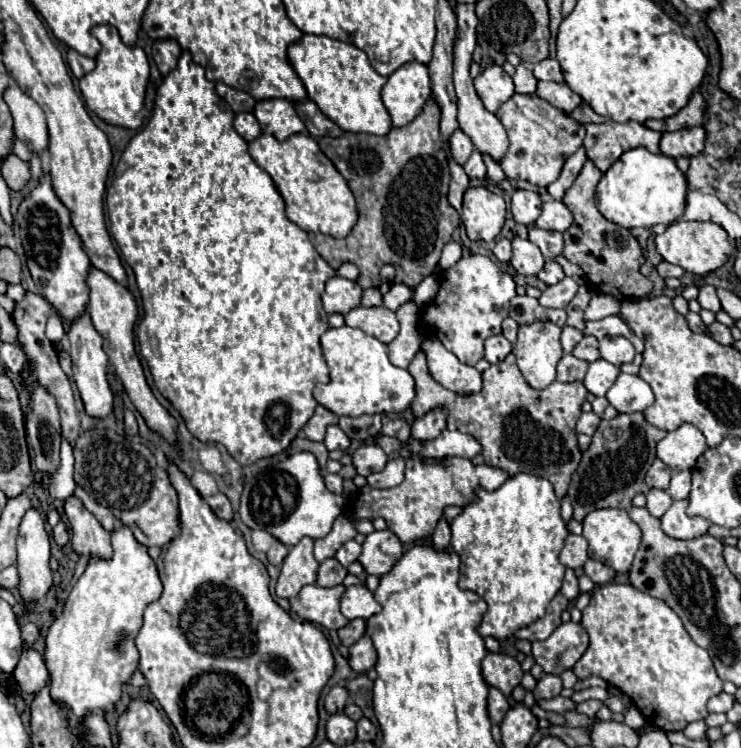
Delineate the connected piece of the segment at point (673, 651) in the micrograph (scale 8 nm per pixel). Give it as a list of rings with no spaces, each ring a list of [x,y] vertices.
[[[609,582],[597,586],[593,590],[589,606],[583,610],[581,626],[589,634],[589,648],[573,666],[575,676],[579,680],[599,676],[605,682],[613,684],[633,700],[633,704],[643,712],[649,724],[659,726],[665,732],[683,730],[689,722],[705,718],[709,714],[707,700],[723,690],[723,682],[719,680],[707,650],[693,642],[693,638],[683,628],[679,616],[663,600],[657,600],[647,592],[637,590],[633,584]]]

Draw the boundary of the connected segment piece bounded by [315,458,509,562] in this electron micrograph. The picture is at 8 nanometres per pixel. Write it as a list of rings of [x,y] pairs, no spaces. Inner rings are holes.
[[[407,458],[407,468],[405,468],[405,480],[389,490],[377,490],[371,486],[359,488],[356,503],[349,511],[344,512],[335,520],[331,532],[325,538],[315,540],[315,558],[317,562],[323,562],[325,558],[335,556],[335,552],[351,538],[357,536],[355,530],[355,520],[375,520],[375,518],[385,518],[389,530],[403,542],[403,544],[413,544],[413,542],[423,542],[431,538],[443,510],[447,506],[465,506],[473,500],[473,490],[477,486],[483,486],[485,490],[493,492],[497,490],[505,480],[507,472],[495,466],[475,466],[467,458],[443,458],[433,464],[427,464],[423,460]]]

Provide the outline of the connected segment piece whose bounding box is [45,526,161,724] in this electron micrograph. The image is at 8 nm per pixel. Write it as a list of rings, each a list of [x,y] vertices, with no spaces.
[[[119,526],[111,532],[113,556],[99,558],[93,554],[83,576],[73,586],[61,614],[49,626],[45,638],[45,664],[49,670],[49,688],[53,702],[71,708],[77,716],[77,724],[99,708],[101,712],[115,710],[115,704],[121,698],[121,686],[129,682],[133,672],[139,666],[139,650],[135,646],[135,636],[143,624],[143,608],[161,596],[161,580],[155,568],[153,558],[147,552],[147,546],[139,544],[129,526]]]

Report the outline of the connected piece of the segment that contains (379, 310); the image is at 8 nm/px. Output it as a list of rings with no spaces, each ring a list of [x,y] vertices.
[[[357,306],[345,316],[345,324],[363,330],[369,336],[375,336],[385,344],[389,344],[399,334],[399,322],[395,318],[395,312],[387,310],[385,306]]]

